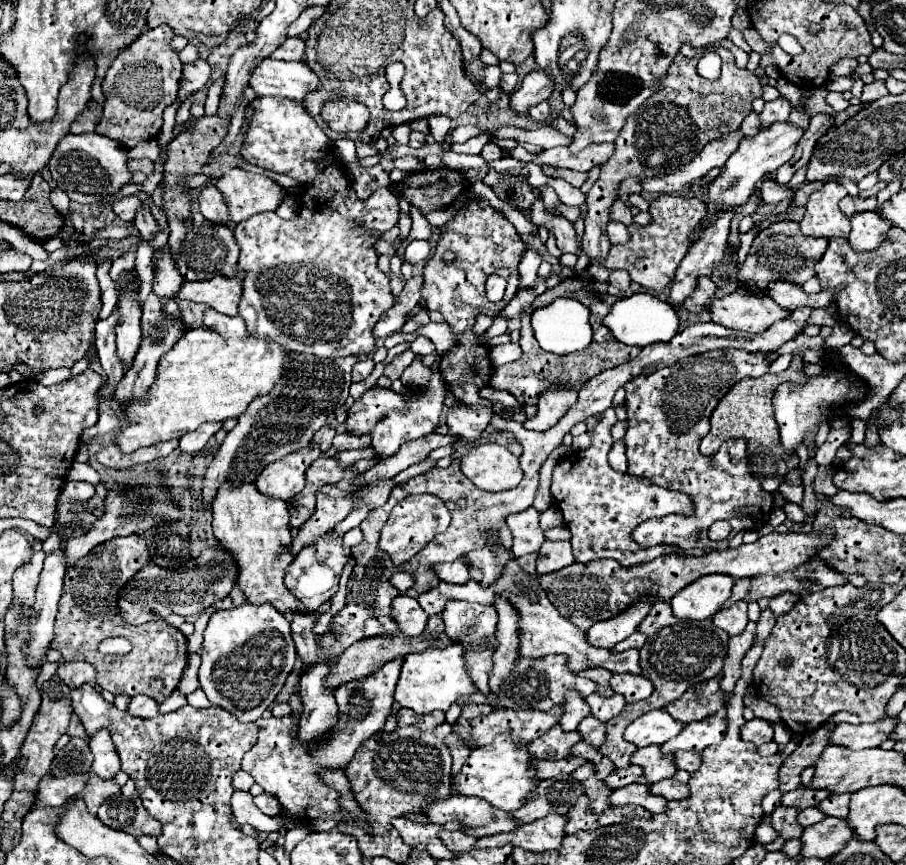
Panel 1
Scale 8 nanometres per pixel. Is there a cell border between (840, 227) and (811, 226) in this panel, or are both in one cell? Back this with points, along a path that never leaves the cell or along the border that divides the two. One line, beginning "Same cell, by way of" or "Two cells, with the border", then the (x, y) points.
Same cell, by way of (824, 226)

